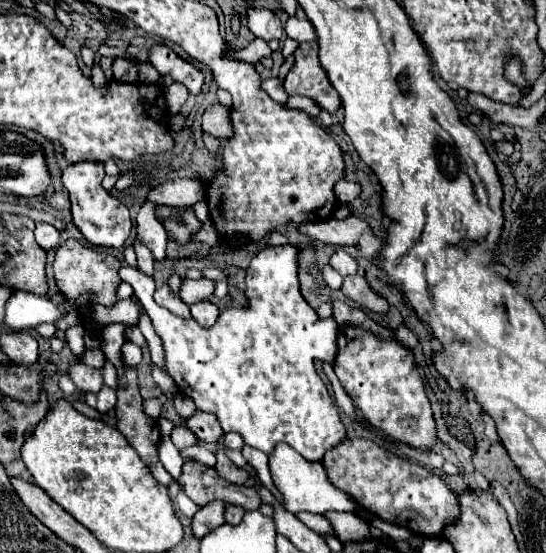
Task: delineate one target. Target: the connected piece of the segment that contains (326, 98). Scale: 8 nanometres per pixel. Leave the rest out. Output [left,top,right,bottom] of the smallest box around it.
[285,41,341,113]

